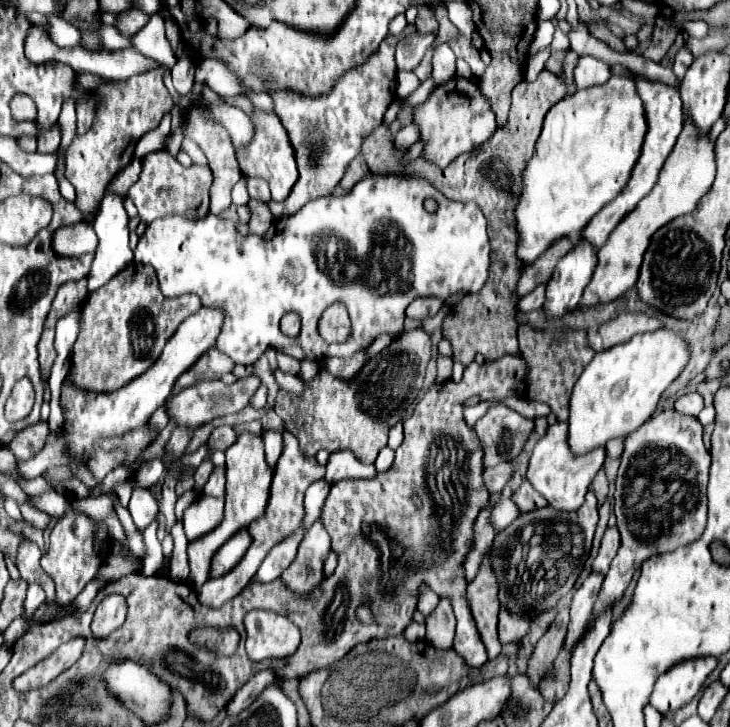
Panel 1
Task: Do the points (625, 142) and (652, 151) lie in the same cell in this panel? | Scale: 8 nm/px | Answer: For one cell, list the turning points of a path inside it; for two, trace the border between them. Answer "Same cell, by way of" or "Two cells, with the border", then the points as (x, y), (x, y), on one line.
Two cells, with the border (616, 197), (631, 178), (632, 170), (641, 156), (641, 149), (647, 132), (643, 102), (636, 89)

